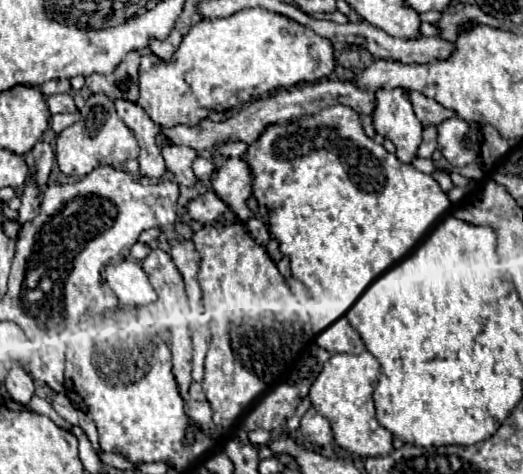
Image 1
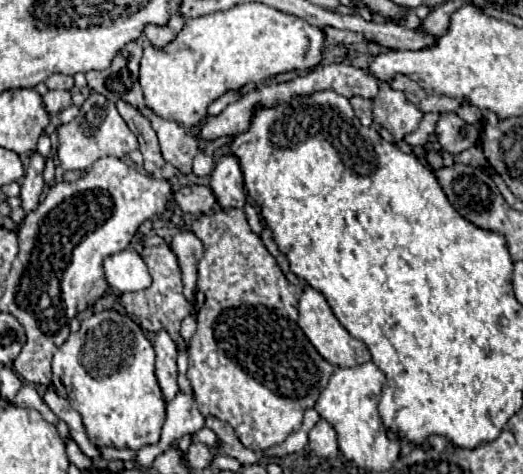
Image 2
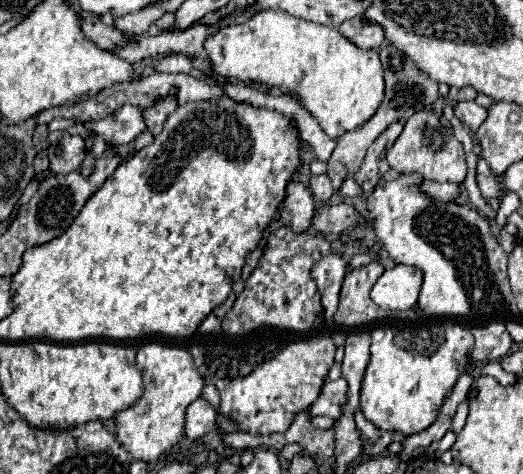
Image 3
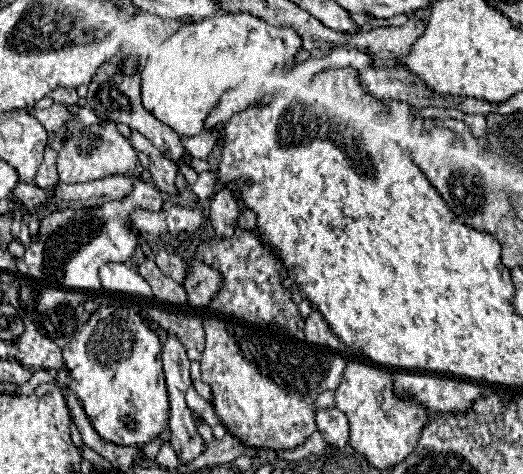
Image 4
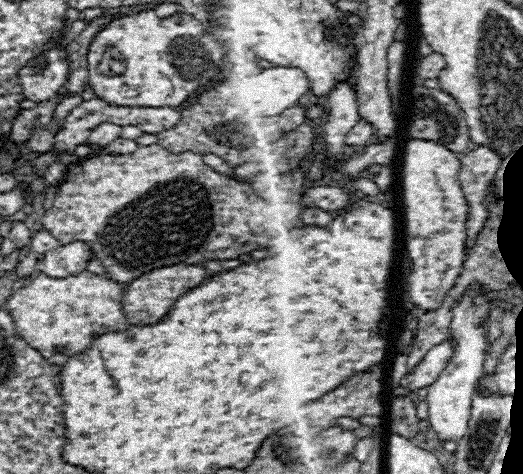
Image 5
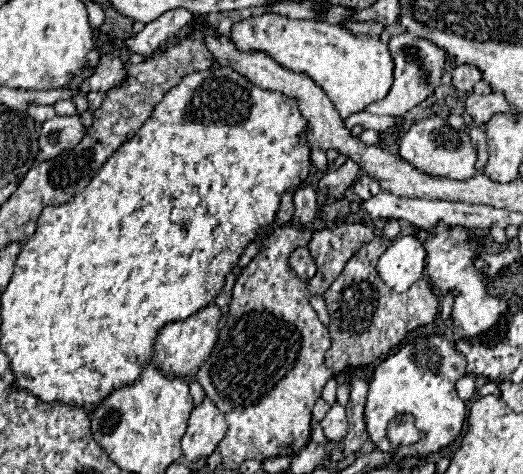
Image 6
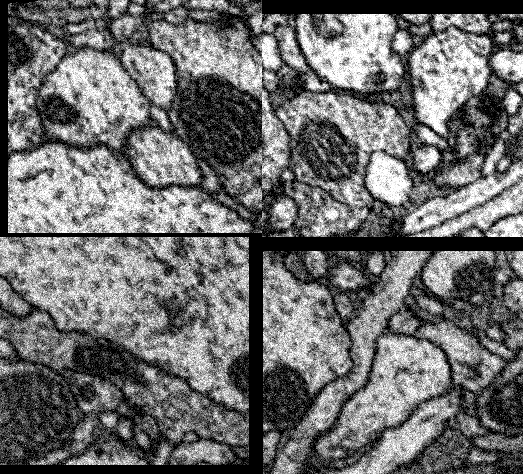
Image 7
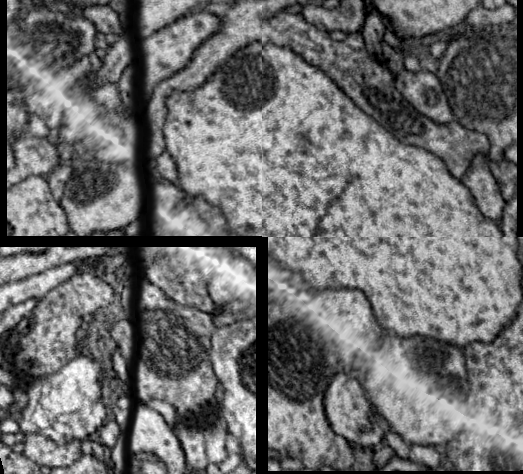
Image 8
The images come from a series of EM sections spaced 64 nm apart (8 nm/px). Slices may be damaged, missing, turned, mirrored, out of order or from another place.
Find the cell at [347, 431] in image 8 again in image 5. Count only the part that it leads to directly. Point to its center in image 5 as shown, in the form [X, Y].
[62, 261]

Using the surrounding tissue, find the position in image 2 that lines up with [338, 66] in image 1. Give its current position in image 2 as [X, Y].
[334, 55]

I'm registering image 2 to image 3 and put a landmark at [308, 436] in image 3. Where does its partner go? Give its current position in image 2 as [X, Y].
[214, 451]

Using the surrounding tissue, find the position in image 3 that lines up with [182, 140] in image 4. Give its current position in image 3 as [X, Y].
[344, 139]

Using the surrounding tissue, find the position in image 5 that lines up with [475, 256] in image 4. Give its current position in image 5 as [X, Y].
[227, 446]

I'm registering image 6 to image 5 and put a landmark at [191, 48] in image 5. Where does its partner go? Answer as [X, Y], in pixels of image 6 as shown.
[434, 356]

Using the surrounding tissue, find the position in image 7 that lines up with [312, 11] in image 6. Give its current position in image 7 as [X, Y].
[389, 445]

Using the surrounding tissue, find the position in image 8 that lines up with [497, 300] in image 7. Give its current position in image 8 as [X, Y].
[71, 154]

